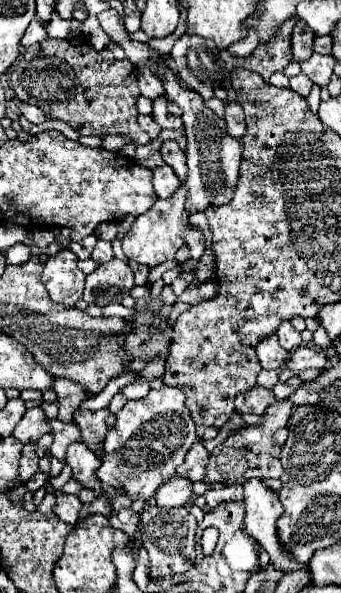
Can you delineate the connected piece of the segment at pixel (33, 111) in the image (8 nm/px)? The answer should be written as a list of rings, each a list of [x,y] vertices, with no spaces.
[[[21,104],[21,116],[25,116],[29,122],[33,122],[33,124],[41,124],[41,122],[45,122],[45,120],[49,120],[37,106],[31,106],[31,104]]]

